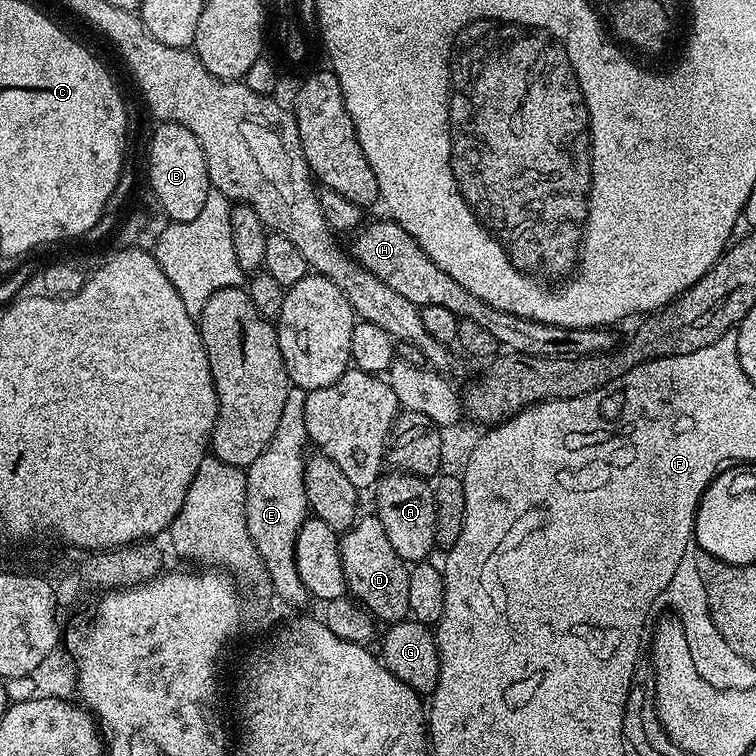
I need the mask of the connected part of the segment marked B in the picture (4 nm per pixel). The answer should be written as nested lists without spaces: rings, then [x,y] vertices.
[[[167,122],[155,125],[152,132],[152,141],[148,144],[148,184],[152,187],[155,203],[168,215],[172,222],[190,222],[206,203],[206,194],[210,191],[208,171],[206,170],[206,158],[202,154],[202,146],[186,126],[178,126]]]

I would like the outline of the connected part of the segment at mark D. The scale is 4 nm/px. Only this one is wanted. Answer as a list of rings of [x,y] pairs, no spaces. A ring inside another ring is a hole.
[[[361,515],[351,528],[340,536],[340,561],[348,583],[348,592],[377,621],[395,622],[409,619],[409,565],[397,554],[394,546],[390,546],[390,538],[386,538],[386,530],[379,516]]]

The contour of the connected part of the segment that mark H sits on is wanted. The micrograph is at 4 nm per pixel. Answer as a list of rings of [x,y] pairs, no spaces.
[[[383,218],[384,220],[376,220],[365,223],[363,227],[355,233],[356,241],[350,247],[350,255],[356,263],[361,264],[366,270],[370,270],[370,274],[374,274],[374,278],[382,278],[382,282],[386,282],[386,286],[390,286],[390,290],[394,290],[398,294],[402,294],[402,298],[410,298],[410,302],[414,302],[417,306],[446,306],[446,310],[450,310],[450,314],[454,314],[457,320],[469,320],[482,326],[487,332],[496,339],[497,345],[501,349],[507,350],[509,353],[518,356],[533,356],[534,358],[586,358],[594,354],[606,354],[614,352],[618,347],[618,339],[611,327],[606,328],[567,328],[566,326],[554,326],[553,324],[543,324],[542,322],[534,322],[527,320],[516,314],[510,314],[506,310],[498,310],[498,306],[490,306],[486,302],[482,302],[482,298],[470,294],[470,290],[466,290],[466,286],[454,282],[454,278],[450,278],[450,274],[446,274],[446,270],[442,270],[442,266],[438,266],[438,262],[434,262],[424,253],[422,246],[418,246],[418,242],[414,242],[414,238],[410,238],[410,234],[406,234],[406,230],[402,230],[402,226],[398,226],[395,220],[391,218]]]

